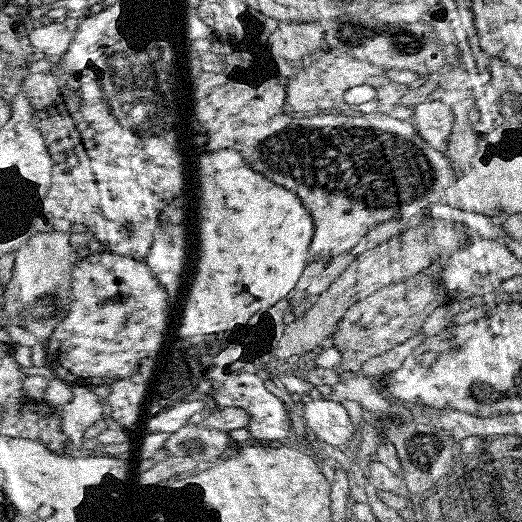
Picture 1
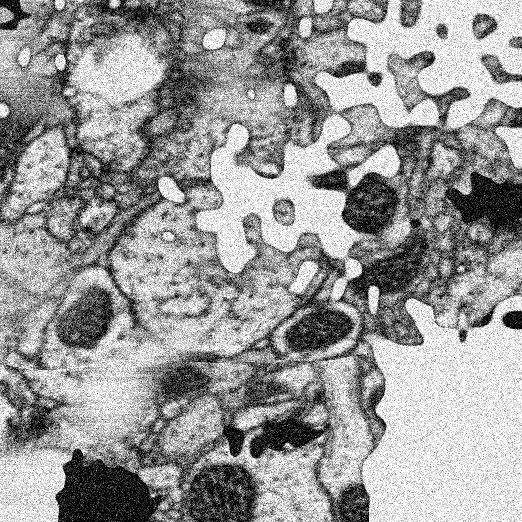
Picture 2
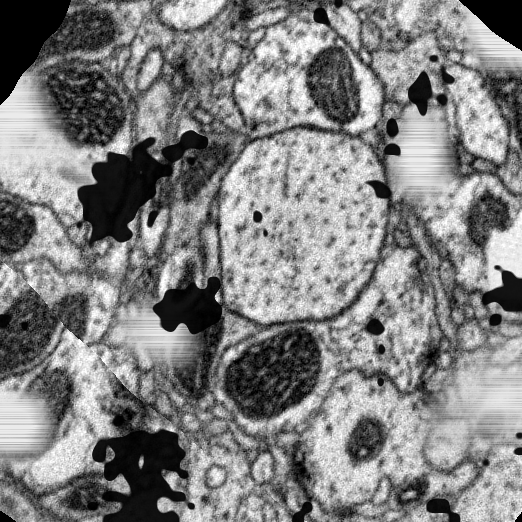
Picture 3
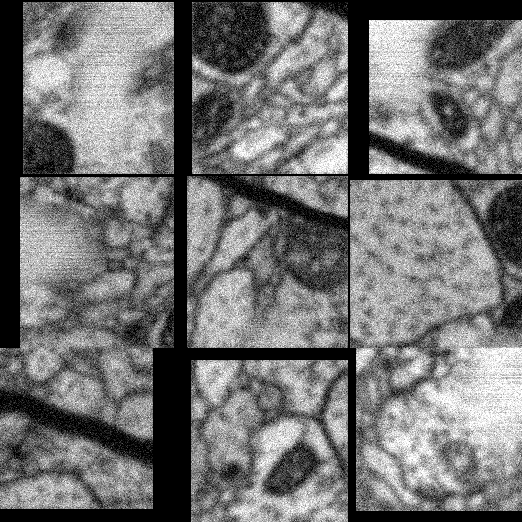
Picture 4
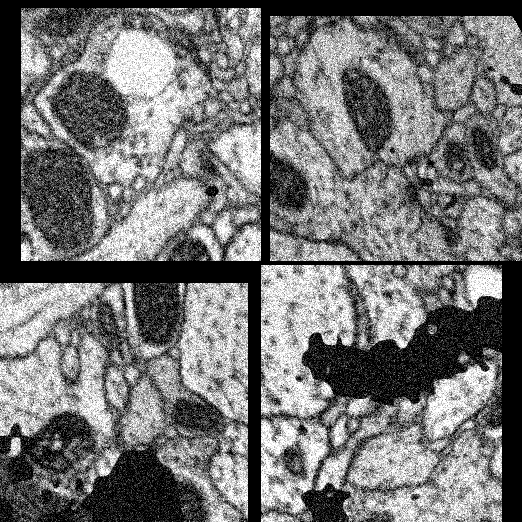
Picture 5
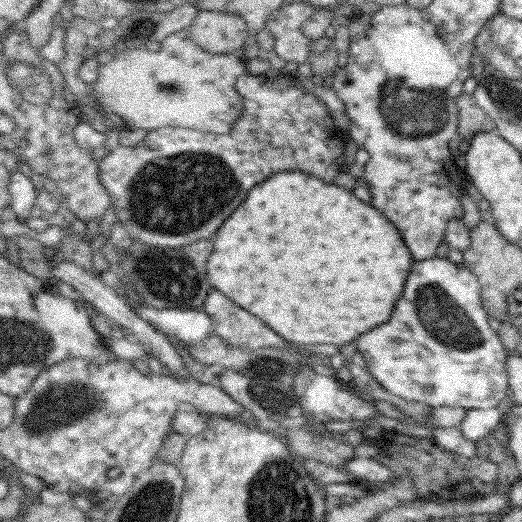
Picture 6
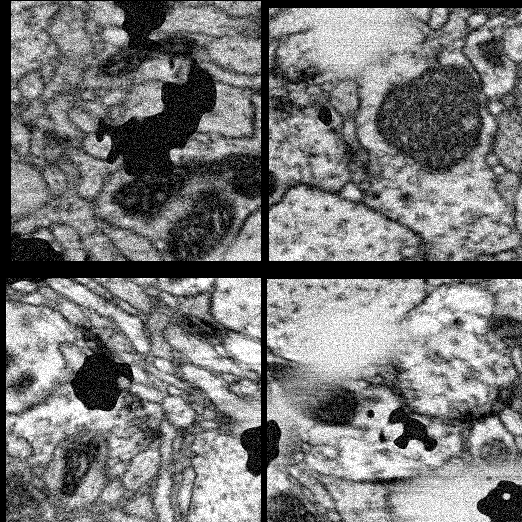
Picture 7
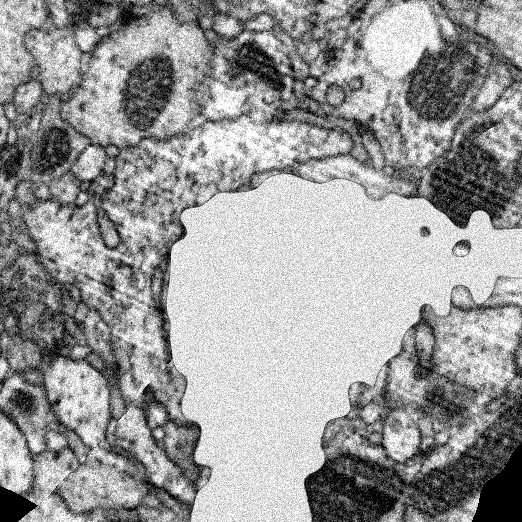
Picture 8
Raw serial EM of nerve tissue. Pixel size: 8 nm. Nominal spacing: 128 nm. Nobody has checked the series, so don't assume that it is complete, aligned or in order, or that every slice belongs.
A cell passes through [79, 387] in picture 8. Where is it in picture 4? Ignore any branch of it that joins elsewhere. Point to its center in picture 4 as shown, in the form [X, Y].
[226, 305]

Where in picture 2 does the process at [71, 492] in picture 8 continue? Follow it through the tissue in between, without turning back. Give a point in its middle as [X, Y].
[22, 252]

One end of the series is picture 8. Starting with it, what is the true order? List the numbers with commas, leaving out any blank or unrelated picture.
8, 5, 2, 3, 6, 4, 7, 1

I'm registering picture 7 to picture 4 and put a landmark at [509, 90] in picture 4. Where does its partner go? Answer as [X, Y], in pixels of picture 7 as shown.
[66, 28]

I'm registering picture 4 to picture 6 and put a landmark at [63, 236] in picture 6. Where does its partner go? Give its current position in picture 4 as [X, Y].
[327, 78]

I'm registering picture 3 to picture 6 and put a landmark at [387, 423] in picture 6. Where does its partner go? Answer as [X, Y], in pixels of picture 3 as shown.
[206, 67]

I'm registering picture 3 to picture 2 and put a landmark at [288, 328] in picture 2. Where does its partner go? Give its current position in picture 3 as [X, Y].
[208, 244]

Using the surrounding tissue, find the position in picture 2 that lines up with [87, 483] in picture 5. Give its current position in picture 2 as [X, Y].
[175, 502]

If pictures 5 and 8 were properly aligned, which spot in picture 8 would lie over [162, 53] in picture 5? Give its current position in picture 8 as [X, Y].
[376, 32]

